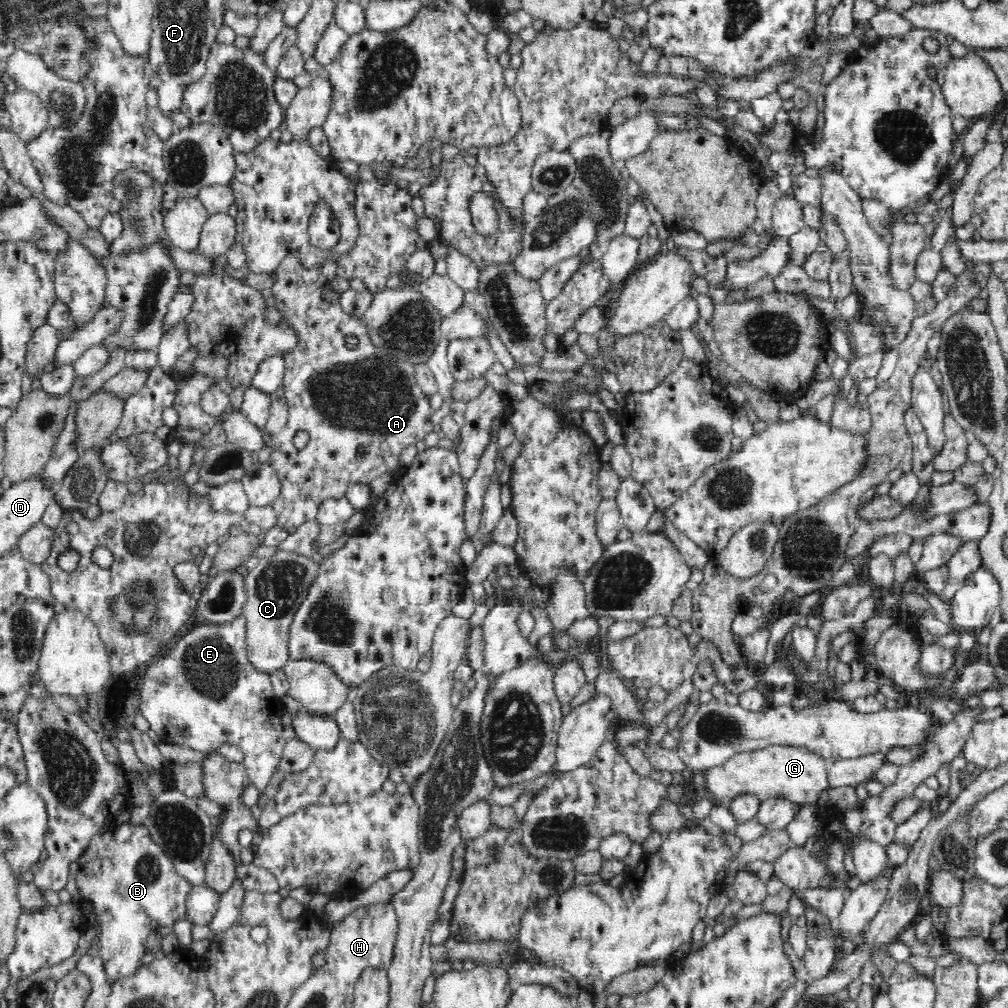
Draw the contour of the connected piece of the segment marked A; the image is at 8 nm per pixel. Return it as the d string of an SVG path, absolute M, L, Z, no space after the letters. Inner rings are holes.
M286 255L275 270L271 288L271 296L274 296L282 322L295 332L295 345L280 354L285 362L281 396L287 404L289 417L281 432L271 436L272 452L268 461L281 485L280 497L272 506L278 514L277 525L294 534L302 524L317 519L318 508L326 498L345 497L351 485L369 485L385 472L395 473L404 448L424 440L432 432L430 417L433 411L429 394L422 392L417 383L415 365L385 354L383 349L372 343L363 319L342 309L341 294L334 292L330 280L322 274L322 265L308 268L302 264L300 257ZM348 338L356 340L354 348L346 346ZM299 431L306 431L309 436L302 449L293 442ZM360 446L368 450L360 453Z

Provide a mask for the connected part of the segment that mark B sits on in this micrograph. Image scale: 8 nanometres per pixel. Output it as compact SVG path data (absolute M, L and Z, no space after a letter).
M122 823L105 832L96 833L77 858L76 886L81 902L89 902L94 910L95 920L100 926L100 957L104 961L111 984L122 977L132 976L142 965L141 958L146 954L145 942L151 929L159 926L172 926L177 920L187 918L185 898L193 887L175 871L173 860L162 847L152 840L145 825Z

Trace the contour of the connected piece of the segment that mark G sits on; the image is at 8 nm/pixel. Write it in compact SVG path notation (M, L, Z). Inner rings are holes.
M770 745L754 752L732 756L722 766L706 770L706 788L715 803L730 802L741 794L753 794L760 800L782 798L794 805L814 804L825 790L830 789L830 762L822 753L806 747Z

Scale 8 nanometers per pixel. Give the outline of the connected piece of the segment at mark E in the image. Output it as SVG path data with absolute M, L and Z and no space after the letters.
M243 614L231 622L206 622L182 636L172 650L165 650L162 655L152 658L141 684L139 712L162 741L178 748L208 754L217 751L222 744L239 746L244 752L243 765L249 775L249 784L263 794L282 760L285 744L279 717L282 708L280 697L273 691L270 675L251 667L246 652L246 626Z

